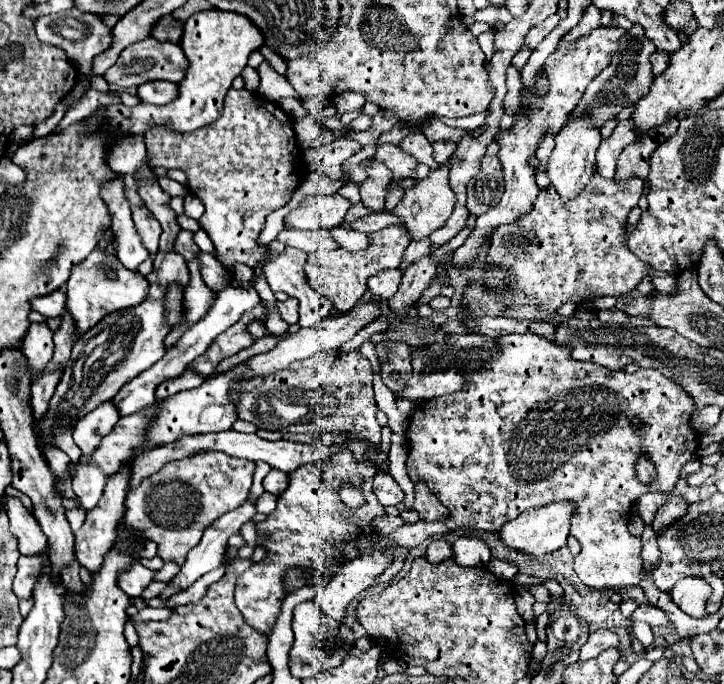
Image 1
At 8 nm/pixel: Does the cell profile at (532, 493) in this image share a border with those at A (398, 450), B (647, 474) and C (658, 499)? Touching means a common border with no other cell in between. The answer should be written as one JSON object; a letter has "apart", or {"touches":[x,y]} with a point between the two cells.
{"A":{"touches":[405,461]},"B":{"touches":[653,467]},"C":{"touches":[647,492]}}

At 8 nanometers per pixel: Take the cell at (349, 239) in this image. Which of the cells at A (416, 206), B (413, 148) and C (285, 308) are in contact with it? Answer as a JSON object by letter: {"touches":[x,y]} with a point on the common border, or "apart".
{"A":"apart","B":"apart","C":"apart"}

